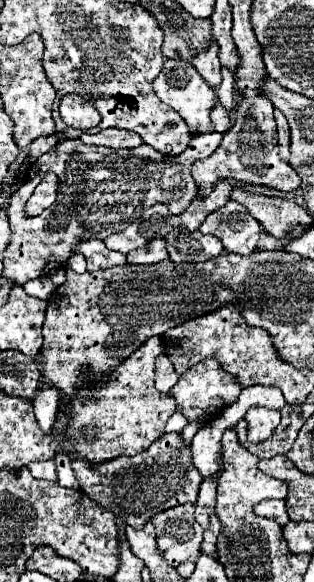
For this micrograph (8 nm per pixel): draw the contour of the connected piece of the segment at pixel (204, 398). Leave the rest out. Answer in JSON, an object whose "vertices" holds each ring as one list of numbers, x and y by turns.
{"vertices":[[207,358,195,366,191,366,187,372,183,372,177,380,177,384,169,390,169,396,175,398,177,402,177,412,183,414,187,418,187,422,197,422,199,418,203,420,203,424,213,422,215,418,219,418,223,414,223,410,233,404,241,392,241,384,239,380,225,372,223,366,215,360,215,358]]}

